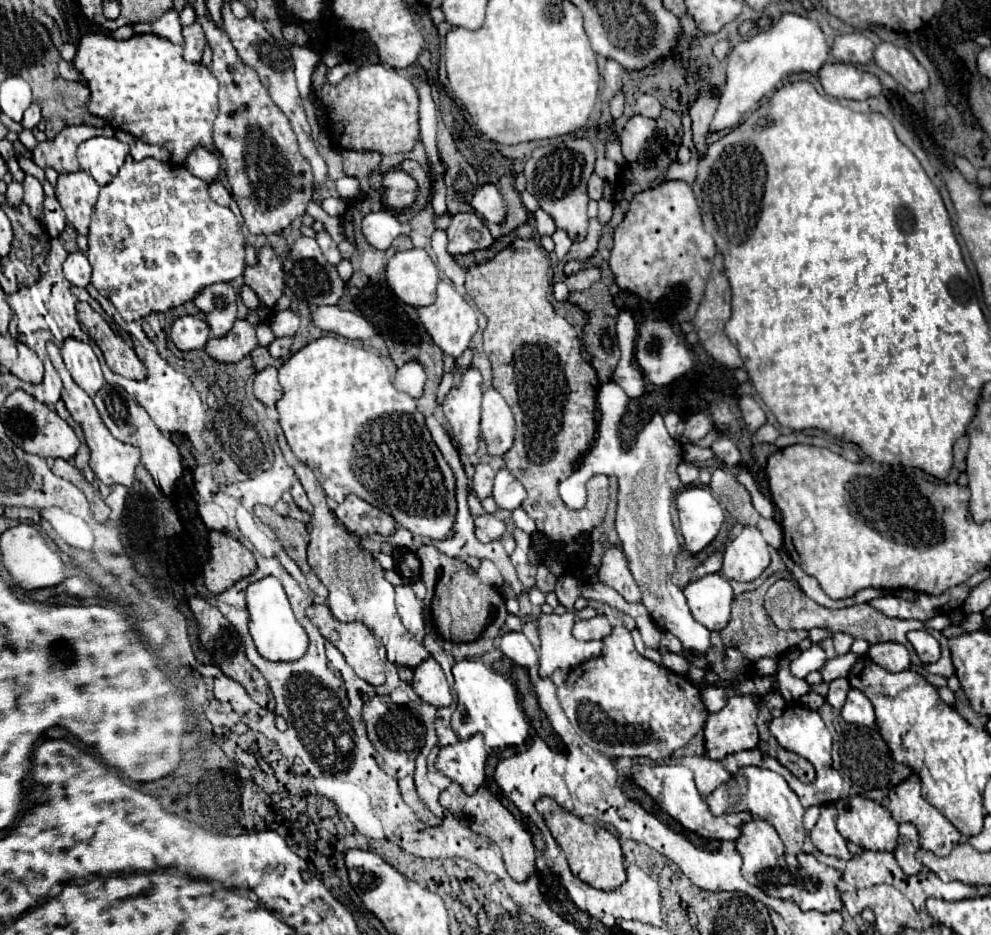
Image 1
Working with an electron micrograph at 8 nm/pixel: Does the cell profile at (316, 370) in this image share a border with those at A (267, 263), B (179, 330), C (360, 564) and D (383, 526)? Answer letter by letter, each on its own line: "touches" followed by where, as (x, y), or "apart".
A: apart
B: apart
C: touches (310, 470)
D: touches (369, 503)

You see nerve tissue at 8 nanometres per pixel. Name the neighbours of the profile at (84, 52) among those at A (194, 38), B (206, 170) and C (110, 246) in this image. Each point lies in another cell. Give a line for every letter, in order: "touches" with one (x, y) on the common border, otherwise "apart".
A: touches (185, 58)
B: touches (195, 148)
C: touches (176, 163)

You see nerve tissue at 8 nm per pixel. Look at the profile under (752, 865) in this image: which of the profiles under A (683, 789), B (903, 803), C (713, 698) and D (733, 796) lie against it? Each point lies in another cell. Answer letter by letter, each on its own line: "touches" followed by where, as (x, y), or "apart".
A: touches (741, 826)
B: apart
C: apart
D: touches (780, 838)

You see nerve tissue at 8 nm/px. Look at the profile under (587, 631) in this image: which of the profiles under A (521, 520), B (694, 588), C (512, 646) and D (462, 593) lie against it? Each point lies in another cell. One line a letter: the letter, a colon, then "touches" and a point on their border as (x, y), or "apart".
A: apart
B: apart
C: apart
D: apart

